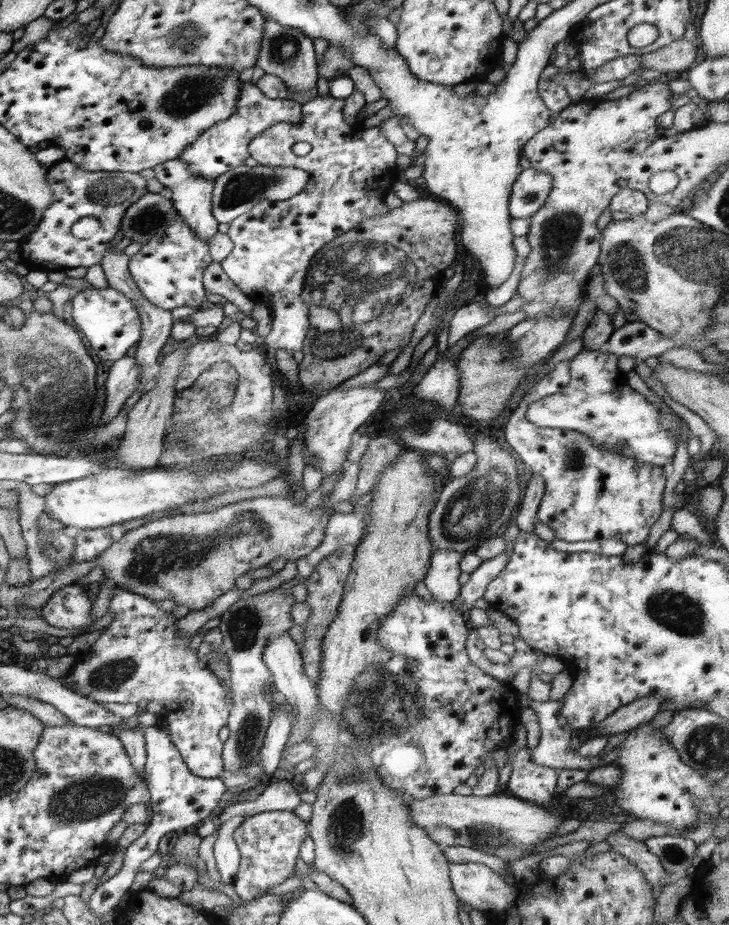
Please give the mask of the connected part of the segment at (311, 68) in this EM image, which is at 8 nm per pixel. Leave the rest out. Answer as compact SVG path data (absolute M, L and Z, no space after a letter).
M268 17L265 18L264 36L255 66L262 68L266 73L279 76L287 84L291 94L316 87L316 81L320 77L317 73L318 60L313 40L303 32L284 26Z

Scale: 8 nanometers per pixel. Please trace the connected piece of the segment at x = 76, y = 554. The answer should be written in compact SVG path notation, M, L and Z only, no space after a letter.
M112 525L99 529L80 529L75 536L72 560L88 562L101 555L113 542L124 536L124 525Z

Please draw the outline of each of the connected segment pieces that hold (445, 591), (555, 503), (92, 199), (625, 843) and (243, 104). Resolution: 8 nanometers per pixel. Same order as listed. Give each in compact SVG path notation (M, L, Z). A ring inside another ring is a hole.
M436 549L431 556L431 565L429 566L426 576L424 576L424 584L430 590L433 600L450 604L457 596L462 584L459 582L459 576L462 574L459 562L463 557L463 552L448 549Z
M569 361L555 364L539 381L535 381L532 388L522 397L504 429L510 450L517 454L518 459L522 459L534 475L539 474L544 479L545 493L537 510L537 518L555 532L555 538L558 540L580 542L615 538L625 542L628 547L635 544L644 545L652 524L660 518L663 511L667 479L663 467L642 464L619 452L603 450L576 429L538 427L526 417L526 410L533 402L560 392L570 379Z
M62 160L46 172L53 197L46 207L42 221L34 232L27 234L20 243L21 263L28 270L66 270L83 266L89 268L100 264L109 249L110 241L119 232L126 210L147 192L146 180L138 173L88 172L78 168L74 162ZM84 217L96 218L100 228L90 238L78 239L72 235L72 226Z
M621 831L610 833L605 841L610 844L611 850L621 854L632 864L635 864L653 884L657 891L661 890L659 883L665 876L665 868L660 862L659 856L648 850L644 841L638 841L624 835Z
M250 80L241 81L241 91L236 103L235 113L226 120L204 130L202 135L178 157L178 160L186 162L192 174L198 174L206 180L214 182L218 176L245 165L250 157L248 146L252 139L264 133L264 130L279 122L297 123L301 117L301 104L291 98L268 98Z

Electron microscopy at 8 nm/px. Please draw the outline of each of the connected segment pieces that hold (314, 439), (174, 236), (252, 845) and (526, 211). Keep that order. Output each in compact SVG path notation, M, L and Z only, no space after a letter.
M364 384L348 389L332 389L328 394L314 399L310 413L304 421L304 441L306 448L315 456L312 466L322 470L325 476L344 469L344 461L352 446L354 434L366 420L380 408L382 400L390 393L372 384Z
M178 220L159 232L156 238L143 244L140 251L130 257L129 272L144 299L159 309L172 312L182 306L200 307L207 304L203 273L212 261L208 243L196 236L183 220Z
M266 811L245 817L233 834L241 861L238 872L231 882L245 903L265 895L270 886L280 884L295 875L296 860L301 851L301 844L309 836L308 831L309 823L294 811Z
M523 170L516 178L509 198L509 214L512 219L530 218L544 206L550 190L552 176L540 170Z

